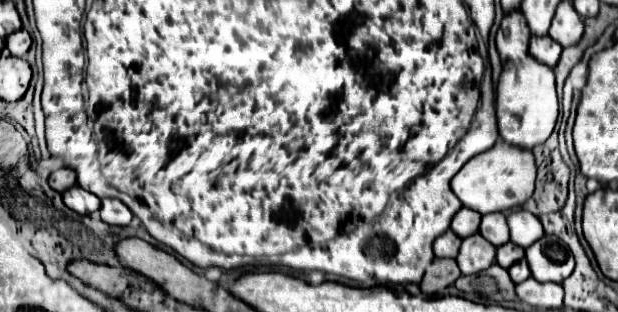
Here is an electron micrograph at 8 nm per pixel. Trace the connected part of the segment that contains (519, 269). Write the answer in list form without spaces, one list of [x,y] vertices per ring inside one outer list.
[[[521,258],[517,264],[513,264],[513,266],[509,268],[509,276],[511,276],[511,280],[513,280],[515,284],[527,280],[527,278],[531,276],[531,270],[529,270],[529,266],[527,266],[527,260]]]

